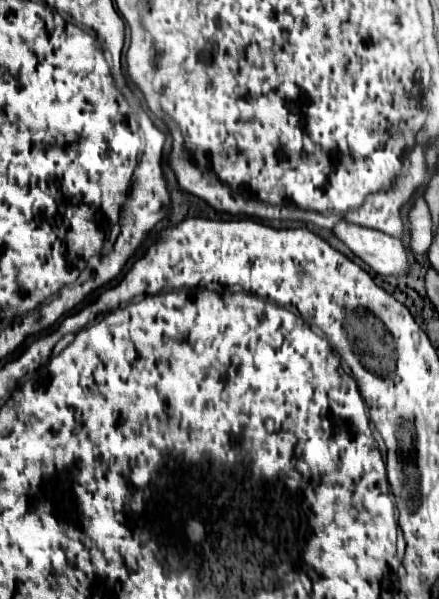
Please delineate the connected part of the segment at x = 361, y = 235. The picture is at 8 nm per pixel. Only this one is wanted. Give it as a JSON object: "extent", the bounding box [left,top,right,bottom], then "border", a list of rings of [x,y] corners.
{"extent":[333,221,411,275],"border":[[[341,221],[333,233],[375,273],[379,275],[407,275],[411,273],[409,247],[391,235],[375,229],[365,229]]]}

